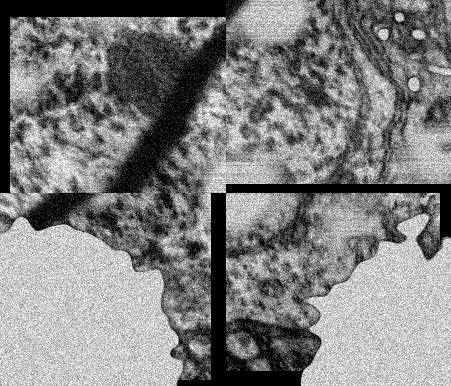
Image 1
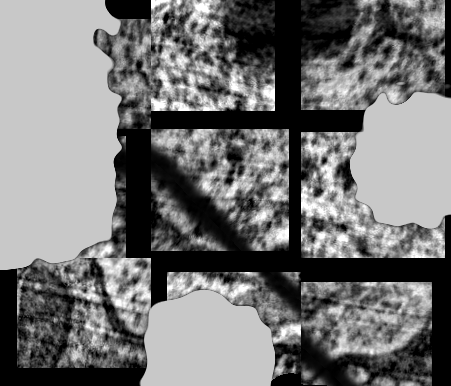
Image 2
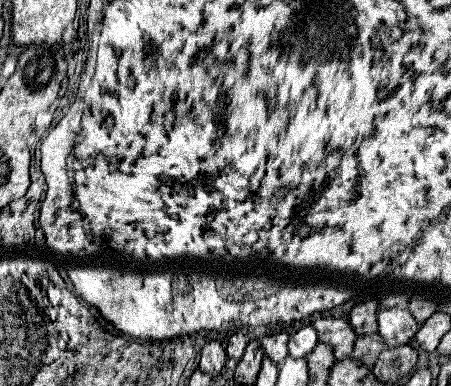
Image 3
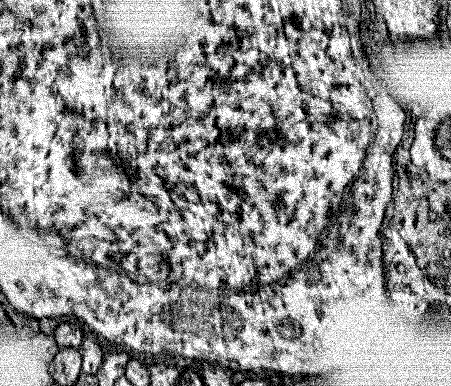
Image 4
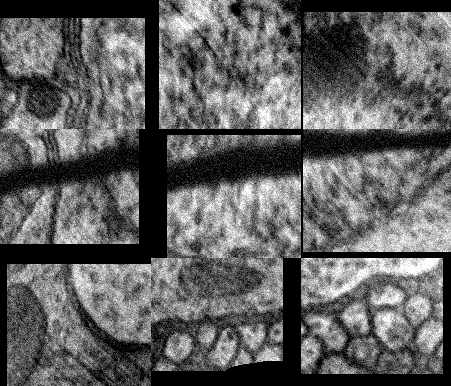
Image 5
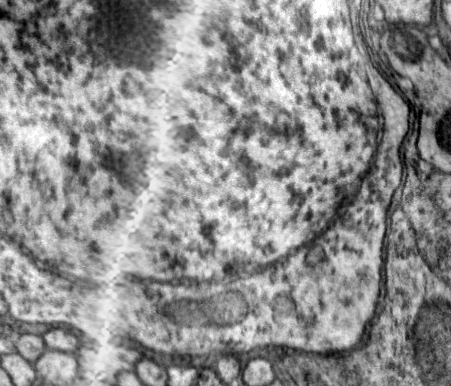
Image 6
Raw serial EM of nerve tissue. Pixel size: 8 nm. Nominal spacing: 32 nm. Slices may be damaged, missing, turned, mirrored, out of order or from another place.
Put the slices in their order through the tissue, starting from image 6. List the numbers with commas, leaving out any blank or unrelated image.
6, 3, 4, 5, 1, 2

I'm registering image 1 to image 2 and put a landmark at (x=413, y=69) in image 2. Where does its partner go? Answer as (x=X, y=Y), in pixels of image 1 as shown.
(x=39, y=132)

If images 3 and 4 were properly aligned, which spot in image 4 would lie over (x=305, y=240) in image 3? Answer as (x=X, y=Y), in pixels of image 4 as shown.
(x=131, y=201)

